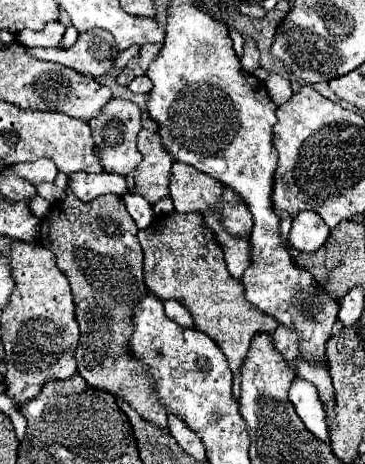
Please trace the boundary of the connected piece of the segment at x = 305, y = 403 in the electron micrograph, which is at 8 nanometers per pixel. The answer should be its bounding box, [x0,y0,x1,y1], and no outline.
[289,380,327,442]

